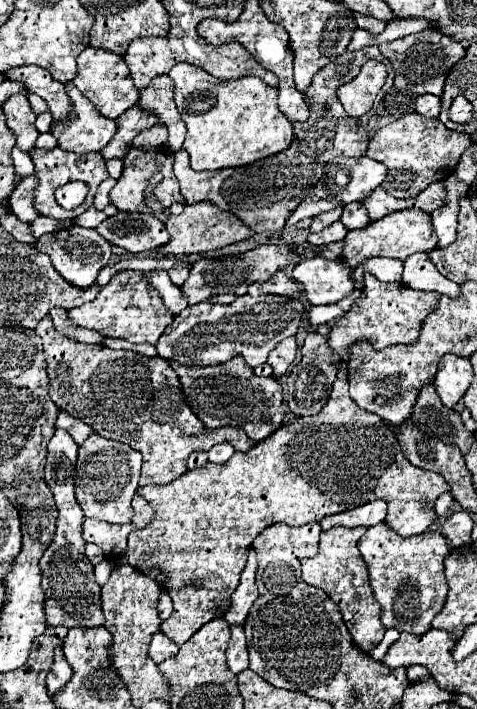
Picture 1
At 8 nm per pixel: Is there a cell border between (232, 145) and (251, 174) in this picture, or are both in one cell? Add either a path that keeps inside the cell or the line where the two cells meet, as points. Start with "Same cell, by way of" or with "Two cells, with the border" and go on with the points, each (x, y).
Two cells, with the border (202, 171), (251, 165), (260, 159), (265, 159), (283, 150)

